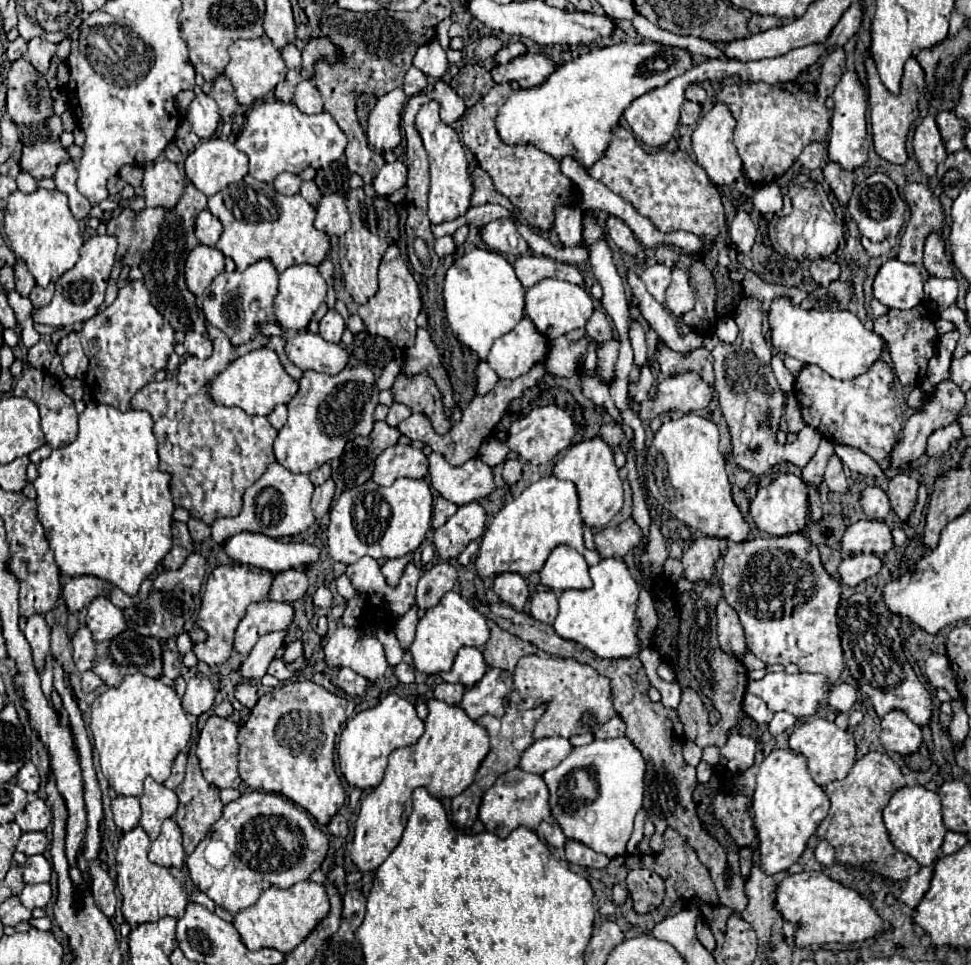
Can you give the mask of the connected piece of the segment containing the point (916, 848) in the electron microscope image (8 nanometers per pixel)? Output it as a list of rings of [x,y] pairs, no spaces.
[[[904,786],[896,790],[884,808],[884,824],[888,830],[888,836],[892,844],[912,856],[920,866],[932,866],[936,858],[940,856],[940,846],[946,836],[946,826],[942,822],[942,812],[940,812],[940,796],[932,790],[926,790],[924,786]]]

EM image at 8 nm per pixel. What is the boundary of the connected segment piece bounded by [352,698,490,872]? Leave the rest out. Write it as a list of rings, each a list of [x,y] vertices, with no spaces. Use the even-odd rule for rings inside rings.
[[[434,698],[425,703],[430,714],[424,722],[424,734],[416,744],[398,748],[390,754],[382,784],[374,788],[360,806],[352,840],[352,862],[360,872],[376,872],[398,846],[406,826],[404,808],[412,808],[412,792],[418,786],[424,786],[434,798],[454,798],[472,784],[480,762],[490,750],[486,730],[470,720],[464,710]]]

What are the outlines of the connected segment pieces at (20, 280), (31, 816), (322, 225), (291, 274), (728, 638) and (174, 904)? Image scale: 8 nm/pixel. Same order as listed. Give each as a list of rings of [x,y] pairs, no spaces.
[[[16,260],[14,264],[14,274],[16,274],[16,292],[20,292],[22,296],[28,296],[36,284],[34,276],[28,272],[26,264],[22,264],[20,260]]]
[[[36,798],[36,800],[28,802],[22,812],[18,812],[16,824],[22,828],[22,832],[36,832],[36,830],[46,830],[46,826],[50,824],[50,818],[52,818],[52,814],[50,814],[46,802]]]
[[[328,194],[320,200],[314,228],[326,232],[328,236],[342,236],[350,228],[350,214],[340,194]]]
[[[296,264],[280,274],[276,294],[276,322],[288,330],[302,330],[326,300],[326,282],[316,266]]]
[[[724,598],[716,606],[716,618],[718,618],[718,642],[722,652],[734,652],[734,656],[744,658],[746,652],[744,630],[736,612],[726,604]]]
[[[136,826],[120,838],[120,846],[116,852],[116,872],[118,872],[116,884],[122,894],[122,914],[130,926],[156,922],[164,916],[172,916],[178,920],[188,904],[186,871],[152,864],[148,860],[148,850],[150,850],[150,838],[142,826]]]

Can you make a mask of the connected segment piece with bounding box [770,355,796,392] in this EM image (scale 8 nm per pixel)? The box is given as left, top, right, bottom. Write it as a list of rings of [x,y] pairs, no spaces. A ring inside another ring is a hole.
[[[774,355],[770,365],[780,388],[785,392],[792,391],[796,378],[784,366],[784,362],[781,358],[778,355]]]

